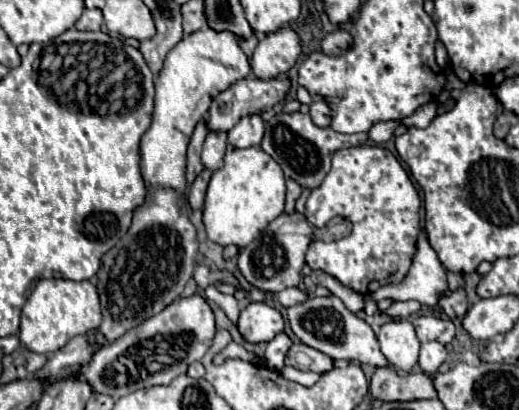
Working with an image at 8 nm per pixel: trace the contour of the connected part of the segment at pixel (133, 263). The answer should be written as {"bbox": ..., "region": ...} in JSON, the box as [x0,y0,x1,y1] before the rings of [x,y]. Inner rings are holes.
{"bbox":[88,28,250,346],"region":[[[212,28],[196,30],[196,34],[186,34],[168,52],[164,60],[164,68],[154,80],[156,104],[154,104],[152,126],[140,140],[140,152],[142,152],[140,170],[142,170],[142,178],[146,182],[148,194],[146,194],[144,204],[140,204],[134,210],[132,226],[128,228],[124,238],[116,246],[112,246],[112,250],[108,250],[108,254],[104,254],[102,258],[96,290],[100,296],[104,320],[96,330],[88,334],[92,342],[96,342],[94,334],[100,332],[104,334],[104,340],[106,340],[104,346],[112,344],[116,338],[124,336],[128,330],[136,328],[140,322],[152,318],[154,314],[164,310],[170,302],[174,302],[182,294],[186,282],[192,278],[194,266],[198,260],[198,236],[196,236],[194,224],[182,212],[180,194],[176,192],[176,190],[186,190],[186,176],[184,176],[186,174],[186,148],[188,148],[188,142],[196,124],[206,118],[206,112],[214,94],[224,92],[228,86],[246,78],[248,74],[250,74],[250,62],[240,48],[240,38],[236,38],[236,34],[228,34],[228,30],[222,30],[222,32],[216,32]]]}

